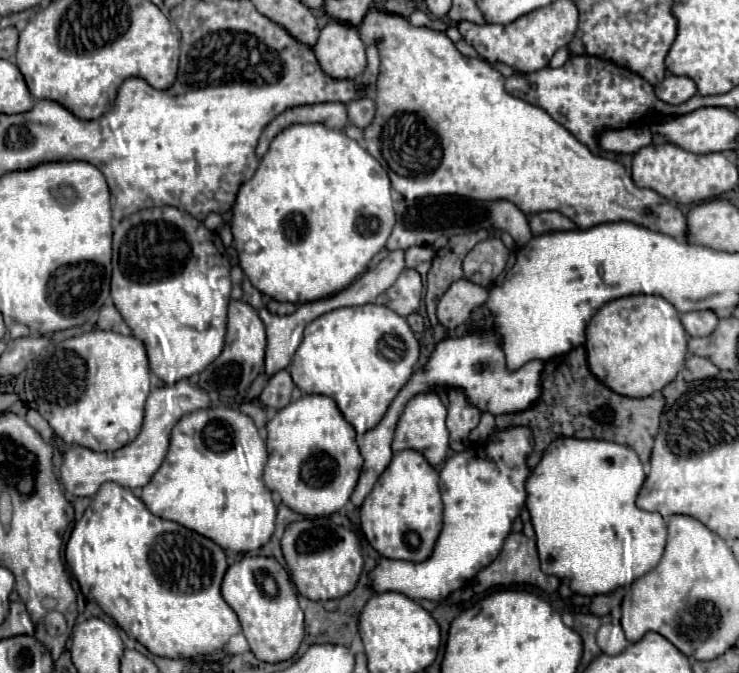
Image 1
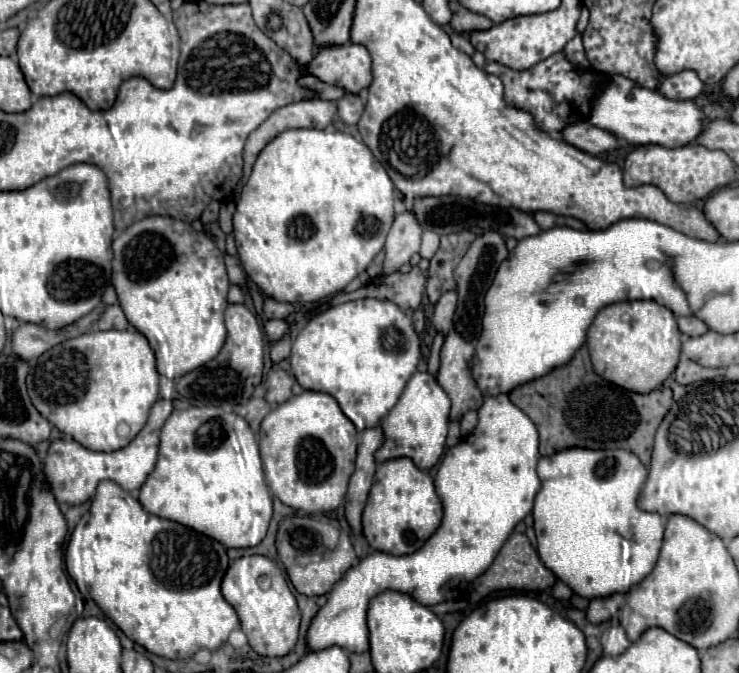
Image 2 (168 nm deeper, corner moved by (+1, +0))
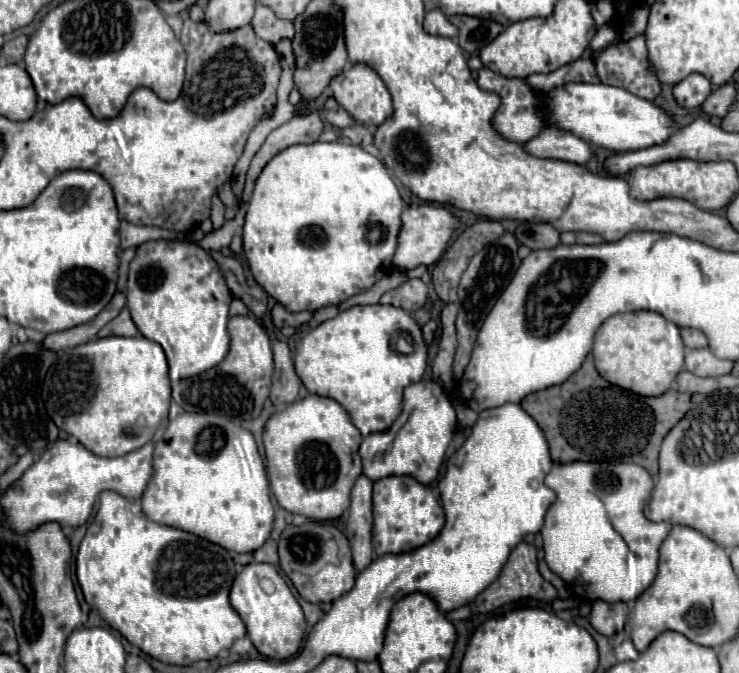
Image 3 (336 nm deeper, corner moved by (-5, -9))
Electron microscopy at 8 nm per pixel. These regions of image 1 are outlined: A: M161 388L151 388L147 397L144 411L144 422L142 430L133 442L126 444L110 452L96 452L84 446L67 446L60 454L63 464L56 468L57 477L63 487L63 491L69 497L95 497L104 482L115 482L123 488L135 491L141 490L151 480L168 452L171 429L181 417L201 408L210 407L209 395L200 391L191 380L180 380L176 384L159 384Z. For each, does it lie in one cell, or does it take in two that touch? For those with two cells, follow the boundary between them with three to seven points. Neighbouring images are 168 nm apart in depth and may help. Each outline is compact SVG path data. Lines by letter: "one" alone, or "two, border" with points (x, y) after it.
A: one

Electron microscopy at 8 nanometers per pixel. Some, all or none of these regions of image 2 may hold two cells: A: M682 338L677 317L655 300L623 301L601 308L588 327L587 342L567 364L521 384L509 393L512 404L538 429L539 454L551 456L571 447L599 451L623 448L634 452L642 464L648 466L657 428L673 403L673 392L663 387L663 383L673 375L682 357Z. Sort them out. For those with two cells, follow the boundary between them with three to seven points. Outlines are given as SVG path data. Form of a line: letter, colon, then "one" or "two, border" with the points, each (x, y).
A: two, border (586, 344), (592, 368), (603, 379), (638, 393), (647, 393), (659, 386), (662, 387)

